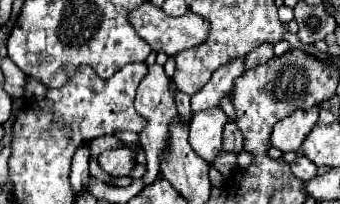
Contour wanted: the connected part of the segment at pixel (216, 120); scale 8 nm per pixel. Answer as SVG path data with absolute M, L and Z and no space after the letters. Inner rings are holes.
M208 109L192 115L190 121L190 145L192 149L212 165L214 159L224 151L222 149L222 127L228 121L222 109Z

